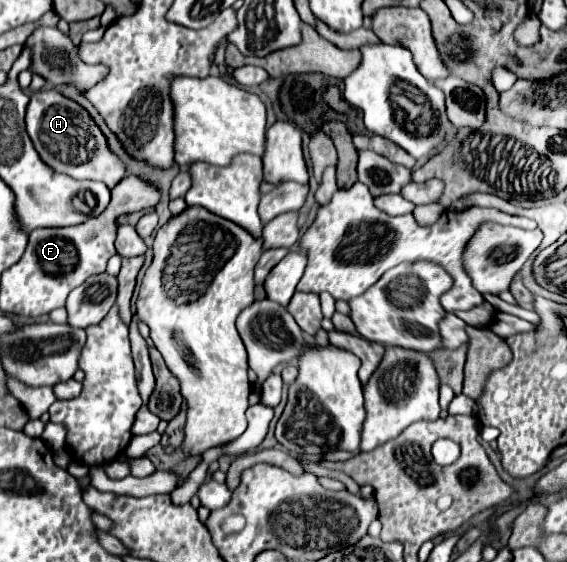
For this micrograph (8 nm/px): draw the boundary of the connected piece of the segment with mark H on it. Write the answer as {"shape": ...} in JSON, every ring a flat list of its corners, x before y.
{"shape":[[56,90,32,94,26,110,26,130,40,158,56,172,64,172,78,180,98,180,108,188,114,188,114,184,124,178,124,164,108,150,106,138,96,122,80,104,64,98]]}

